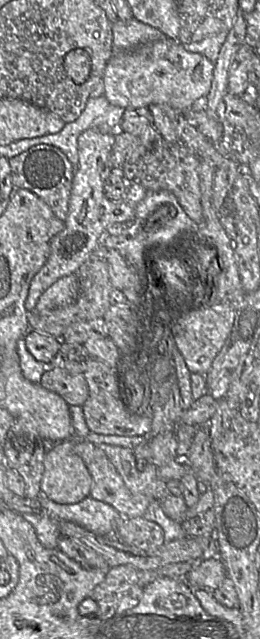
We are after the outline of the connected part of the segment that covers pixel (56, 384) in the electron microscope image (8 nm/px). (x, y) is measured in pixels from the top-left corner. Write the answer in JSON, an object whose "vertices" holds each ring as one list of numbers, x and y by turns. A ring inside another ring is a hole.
{"vertices":[[48,367,38,382,45,389,60,395,70,406,82,406,89,397,84,375]]}

